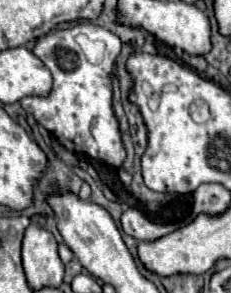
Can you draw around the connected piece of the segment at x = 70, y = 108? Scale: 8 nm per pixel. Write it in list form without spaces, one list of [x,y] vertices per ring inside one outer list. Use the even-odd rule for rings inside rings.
[[[77,24],[69,30],[51,30],[39,42],[35,44],[33,52],[41,58],[41,62],[51,70],[53,74],[53,90],[49,96],[27,96],[21,100],[21,106],[25,112],[33,114],[35,120],[51,132],[69,152],[71,146],[77,154],[87,154],[95,160],[101,160],[109,164],[111,168],[121,168],[125,160],[125,150],[121,142],[119,122],[113,112],[113,86],[111,86],[111,66],[119,54],[119,38],[97,26],[97,24]],[[77,34],[87,34],[89,38],[99,38],[105,42],[105,54],[99,64],[91,64],[87,56],[83,54],[81,46],[73,40]],[[97,118],[95,128],[91,128],[91,122]]]

